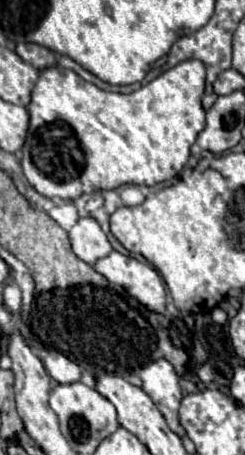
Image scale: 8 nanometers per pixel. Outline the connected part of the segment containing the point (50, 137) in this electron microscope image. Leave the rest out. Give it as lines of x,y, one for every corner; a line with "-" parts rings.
183,60
131,94
105,92
85,82
73,70
51,66
39,72
29,110
29,134
23,146
23,174
29,184
47,198
75,200
83,192
113,190
121,184
153,186
175,178
189,160
189,148
205,126
201,96
205,90
205,66
199,60

